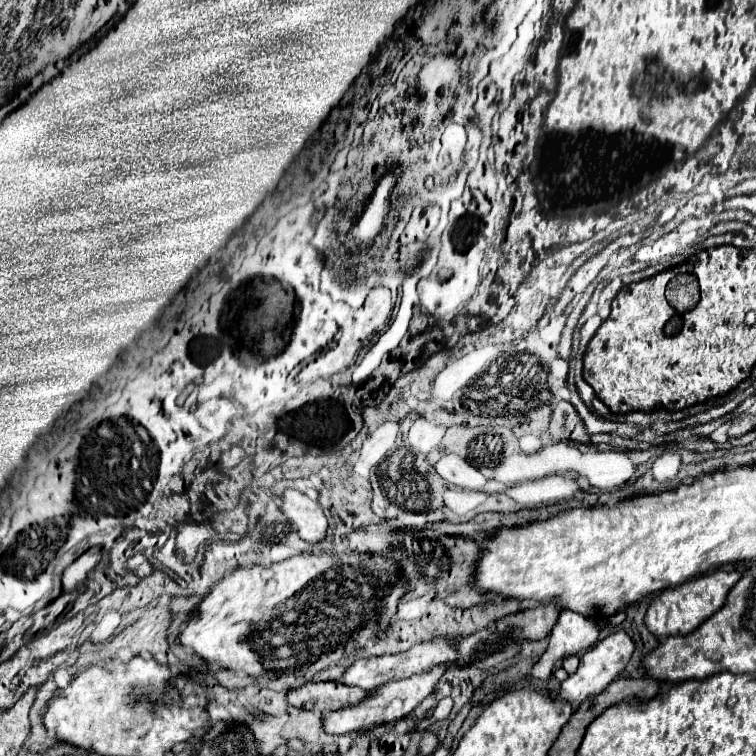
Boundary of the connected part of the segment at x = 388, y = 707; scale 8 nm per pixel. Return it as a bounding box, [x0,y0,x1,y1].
[322,665,448,735]

